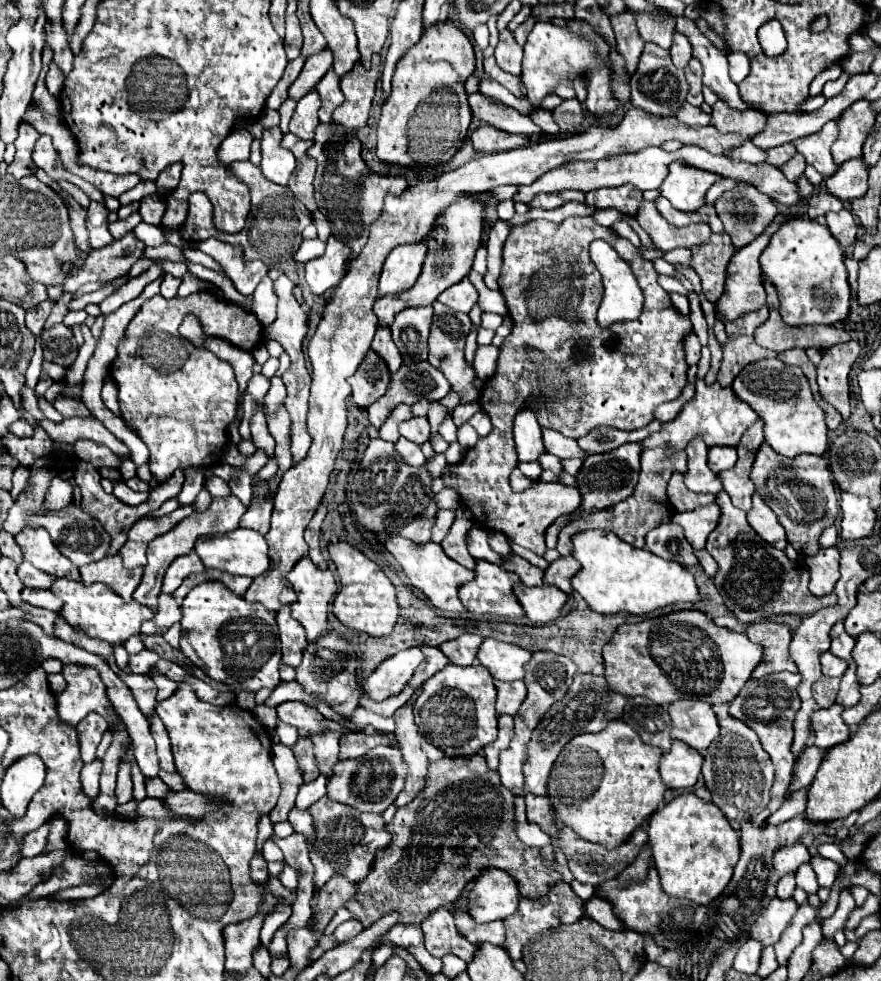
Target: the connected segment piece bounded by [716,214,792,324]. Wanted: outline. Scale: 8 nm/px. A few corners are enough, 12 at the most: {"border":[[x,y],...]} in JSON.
{"border":[[792,214],[778,218],[728,264],[716,320],[734,322],[766,304],[760,252]]}

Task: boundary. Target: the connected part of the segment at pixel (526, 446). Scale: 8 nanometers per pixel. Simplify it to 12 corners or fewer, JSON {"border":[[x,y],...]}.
{"border":[[524,406],[514,418],[520,462],[544,452],[536,410]]}

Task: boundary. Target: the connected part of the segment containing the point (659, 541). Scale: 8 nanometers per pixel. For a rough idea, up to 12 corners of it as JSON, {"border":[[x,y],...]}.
{"border":[[674,522],[650,530],[646,548],[686,568],[698,564]]}

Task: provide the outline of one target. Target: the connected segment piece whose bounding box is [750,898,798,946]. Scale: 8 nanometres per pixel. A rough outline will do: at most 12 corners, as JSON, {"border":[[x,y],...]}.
{"border":[[774,898],[750,928],[762,946],[776,944],[798,904]]}

